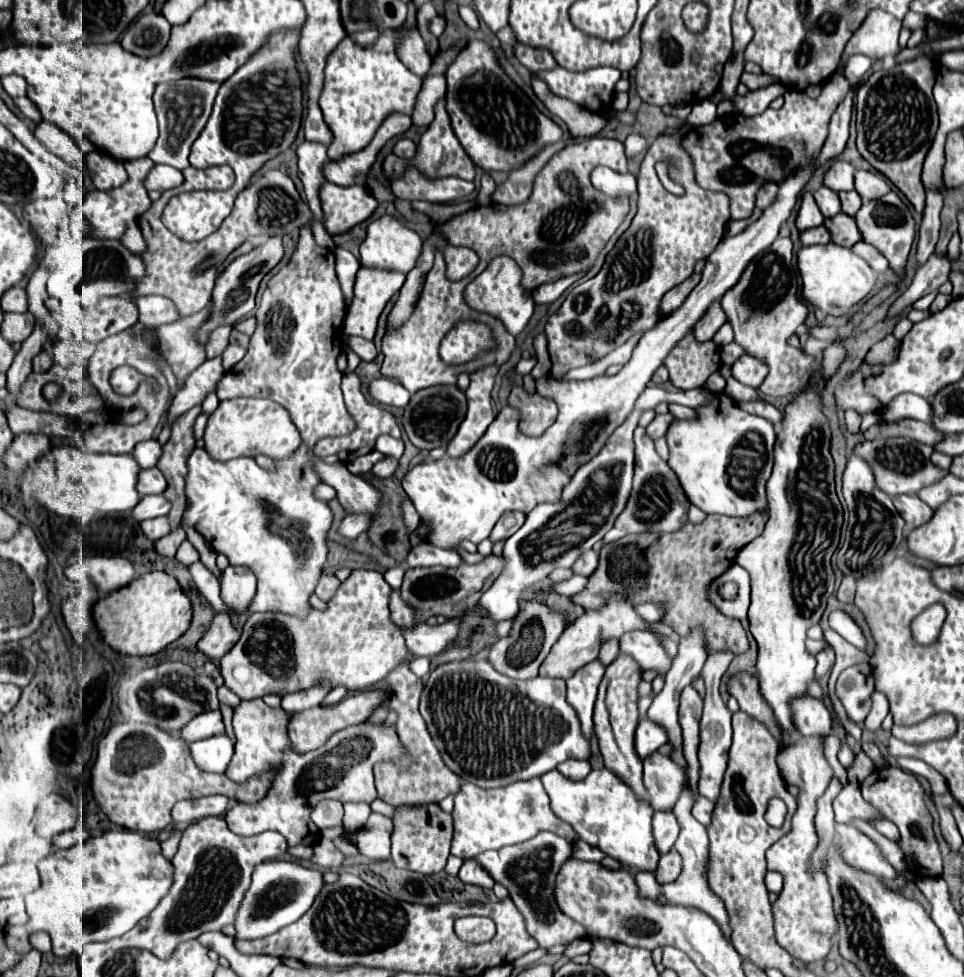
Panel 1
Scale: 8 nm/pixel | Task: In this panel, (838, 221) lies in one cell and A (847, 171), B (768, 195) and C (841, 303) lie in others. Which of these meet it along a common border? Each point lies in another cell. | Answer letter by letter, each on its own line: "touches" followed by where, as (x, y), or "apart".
A: apart
B: apart
C: touches (839, 245)

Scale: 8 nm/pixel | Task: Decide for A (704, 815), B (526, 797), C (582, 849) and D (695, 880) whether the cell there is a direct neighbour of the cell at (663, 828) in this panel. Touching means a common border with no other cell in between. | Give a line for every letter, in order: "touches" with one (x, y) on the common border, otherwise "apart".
A: apart
B: apart
C: apart
D: touches (678, 825)

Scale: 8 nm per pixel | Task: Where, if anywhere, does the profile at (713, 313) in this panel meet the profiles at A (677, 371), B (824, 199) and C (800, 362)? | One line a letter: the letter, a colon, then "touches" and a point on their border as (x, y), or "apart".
A: touches (699, 339)
B: apart
C: touches (723, 310)

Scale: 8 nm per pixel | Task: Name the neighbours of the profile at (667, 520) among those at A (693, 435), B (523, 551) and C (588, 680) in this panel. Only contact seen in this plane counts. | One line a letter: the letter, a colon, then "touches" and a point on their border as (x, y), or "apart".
A: touches (678, 481)
B: touches (631, 483)
C: apart

